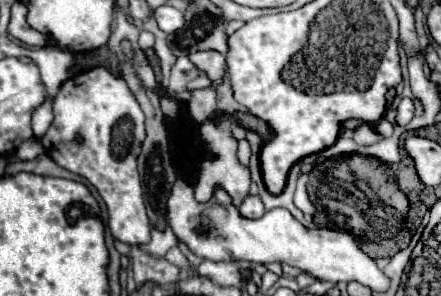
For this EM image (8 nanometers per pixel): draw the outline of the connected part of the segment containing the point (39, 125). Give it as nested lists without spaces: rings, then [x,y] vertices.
[[[46,98],[46,102],[32,116],[32,132],[34,132],[34,136],[42,138],[44,132],[50,128],[50,124],[52,124],[52,100]]]

